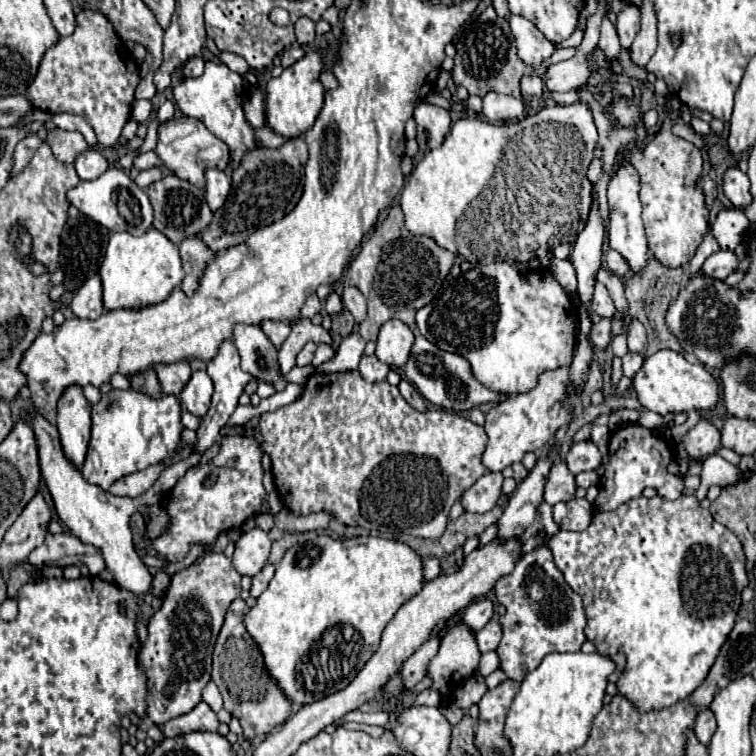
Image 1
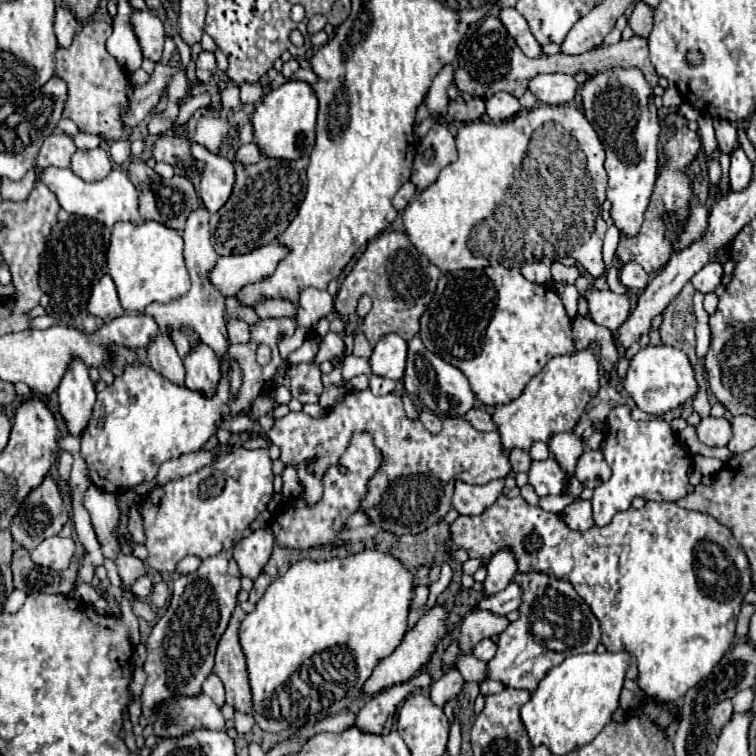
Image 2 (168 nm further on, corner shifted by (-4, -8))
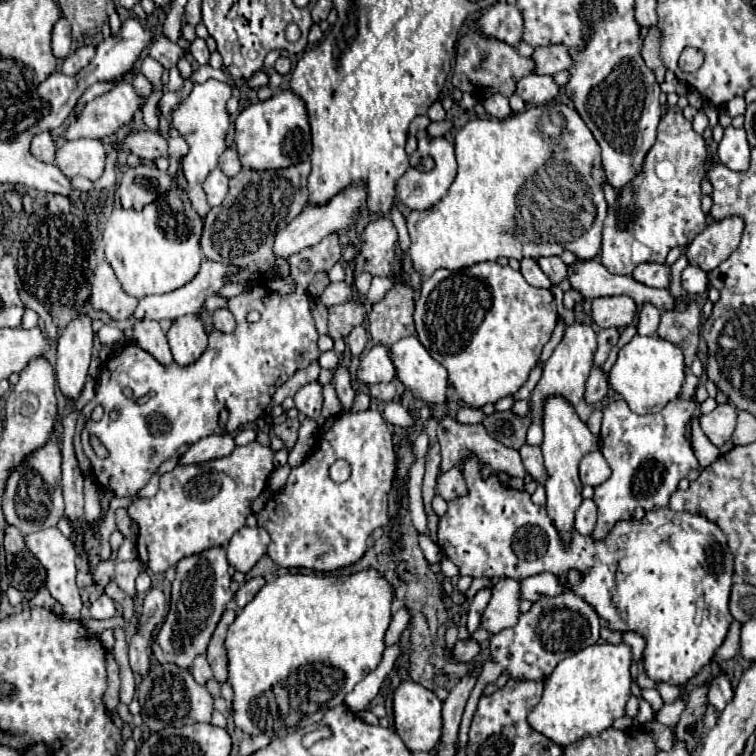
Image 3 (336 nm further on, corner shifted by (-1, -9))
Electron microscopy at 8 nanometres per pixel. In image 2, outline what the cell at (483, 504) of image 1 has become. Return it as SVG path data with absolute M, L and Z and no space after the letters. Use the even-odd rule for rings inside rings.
M504 479L490 481L486 485L468 485L458 481L454 489L452 505L460 515L482 515L504 493Z

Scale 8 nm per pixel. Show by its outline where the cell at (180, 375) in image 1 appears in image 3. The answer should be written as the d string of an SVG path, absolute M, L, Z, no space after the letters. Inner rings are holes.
M143 320L143 322L135 324L133 326L133 342L137 346L141 346L143 350L147 350L149 354L153 354L155 358L159 358L159 362L163 362L163 364L173 362L171 350L167 346L165 332L161 330L159 322L155 322L155 320Z

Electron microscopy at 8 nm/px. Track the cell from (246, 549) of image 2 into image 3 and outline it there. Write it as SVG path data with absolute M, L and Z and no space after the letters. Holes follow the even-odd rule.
M243 526L239 532L233 534L227 546L227 560L235 570L247 574L267 552L267 544L269 544L267 530L263 530L261 526L257 528Z

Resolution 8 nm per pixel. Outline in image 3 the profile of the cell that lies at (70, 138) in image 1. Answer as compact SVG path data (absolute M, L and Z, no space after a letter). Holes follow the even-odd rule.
M39 132L33 136L31 154L41 162L53 162L55 160L55 142L51 140L49 132Z

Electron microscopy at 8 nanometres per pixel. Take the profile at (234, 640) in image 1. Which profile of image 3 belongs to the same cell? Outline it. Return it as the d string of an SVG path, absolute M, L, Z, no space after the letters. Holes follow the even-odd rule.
M225 610L213 636L211 636L211 642L207 646L207 662L211 664L213 668L213 676L217 682L223 682L227 680L227 656L225 656L225 646L223 646L223 640L225 640L225 634L227 634L227 628L229 624L235 620L235 612L233 610Z

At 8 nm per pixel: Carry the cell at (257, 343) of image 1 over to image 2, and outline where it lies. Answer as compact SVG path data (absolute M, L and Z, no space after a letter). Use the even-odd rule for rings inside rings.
M226 321L230 343L248 343L250 341L250 327L246 321Z

